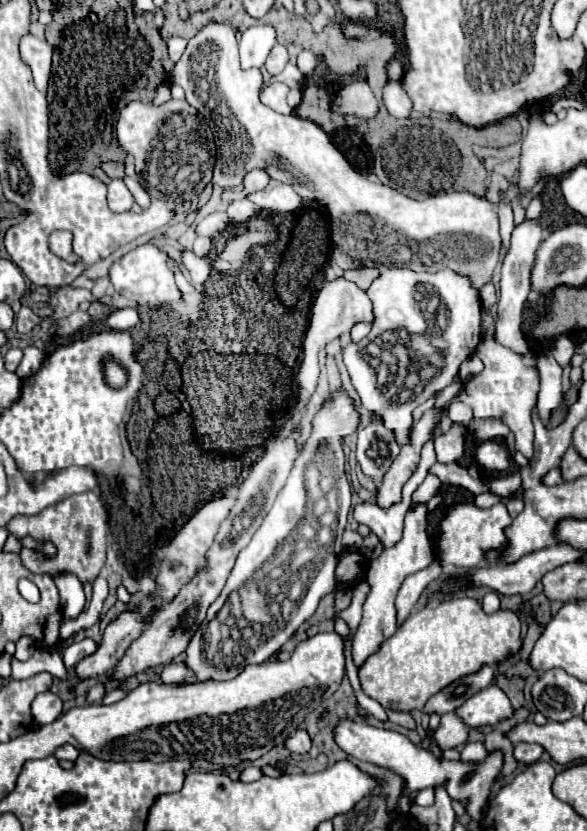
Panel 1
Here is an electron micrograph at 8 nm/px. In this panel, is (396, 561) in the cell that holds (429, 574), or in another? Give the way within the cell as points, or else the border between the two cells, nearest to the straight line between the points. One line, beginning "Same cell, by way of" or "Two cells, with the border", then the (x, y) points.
Two cells, with the border (398, 626), (395, 604), (397, 594), (405, 578), (415, 572), (419, 572), (423, 568), (427, 568), (433, 562), (435, 556)

